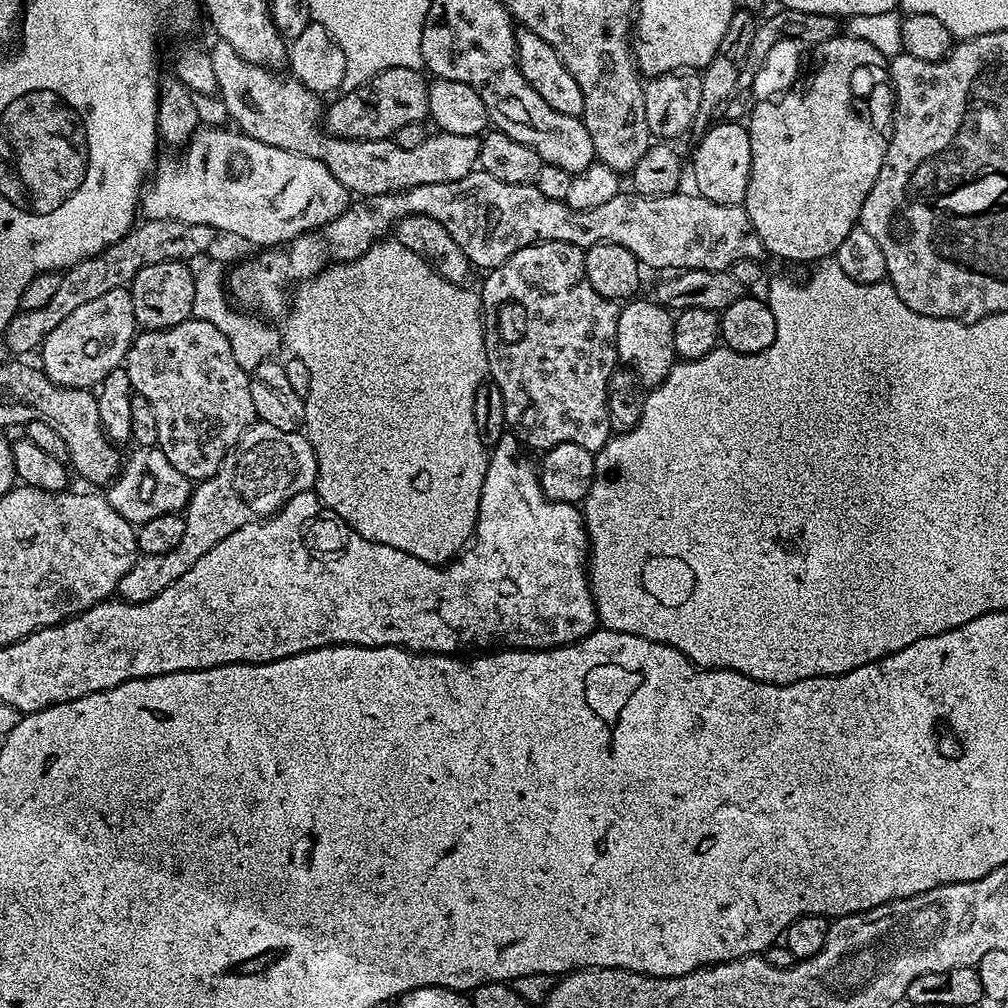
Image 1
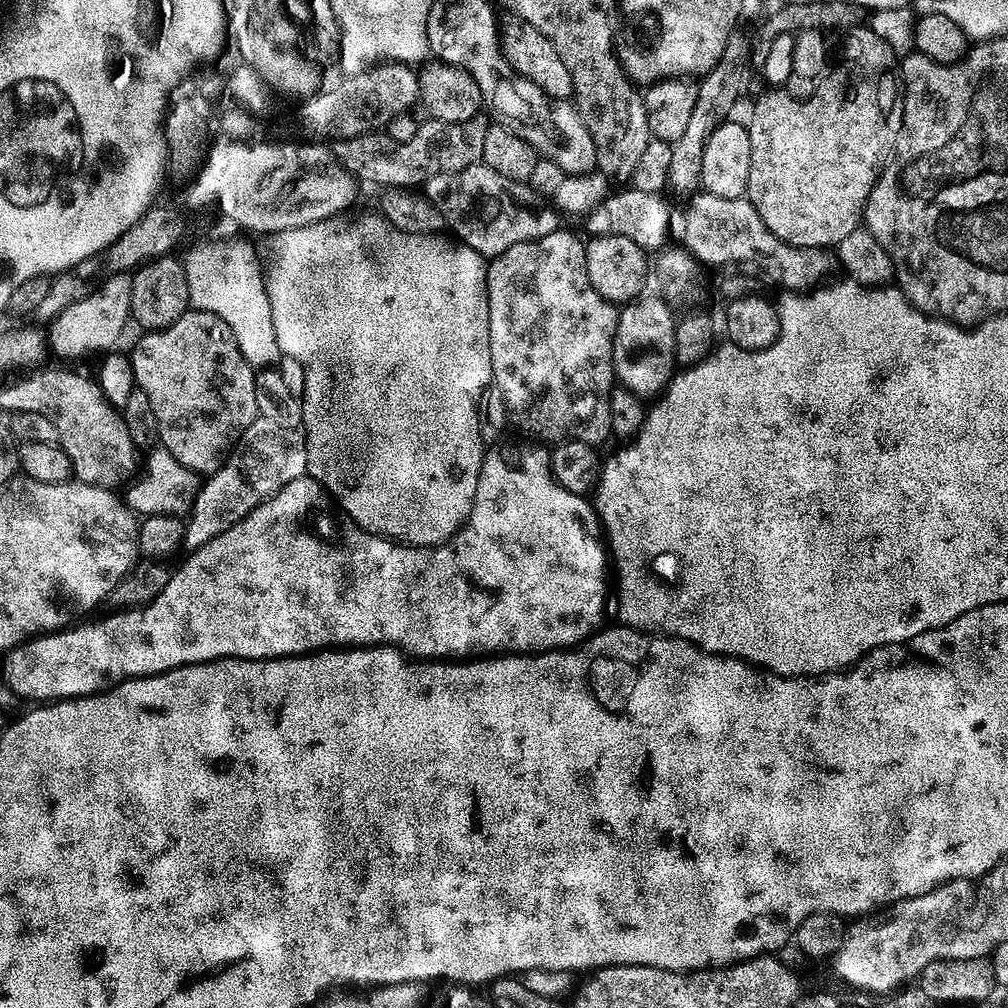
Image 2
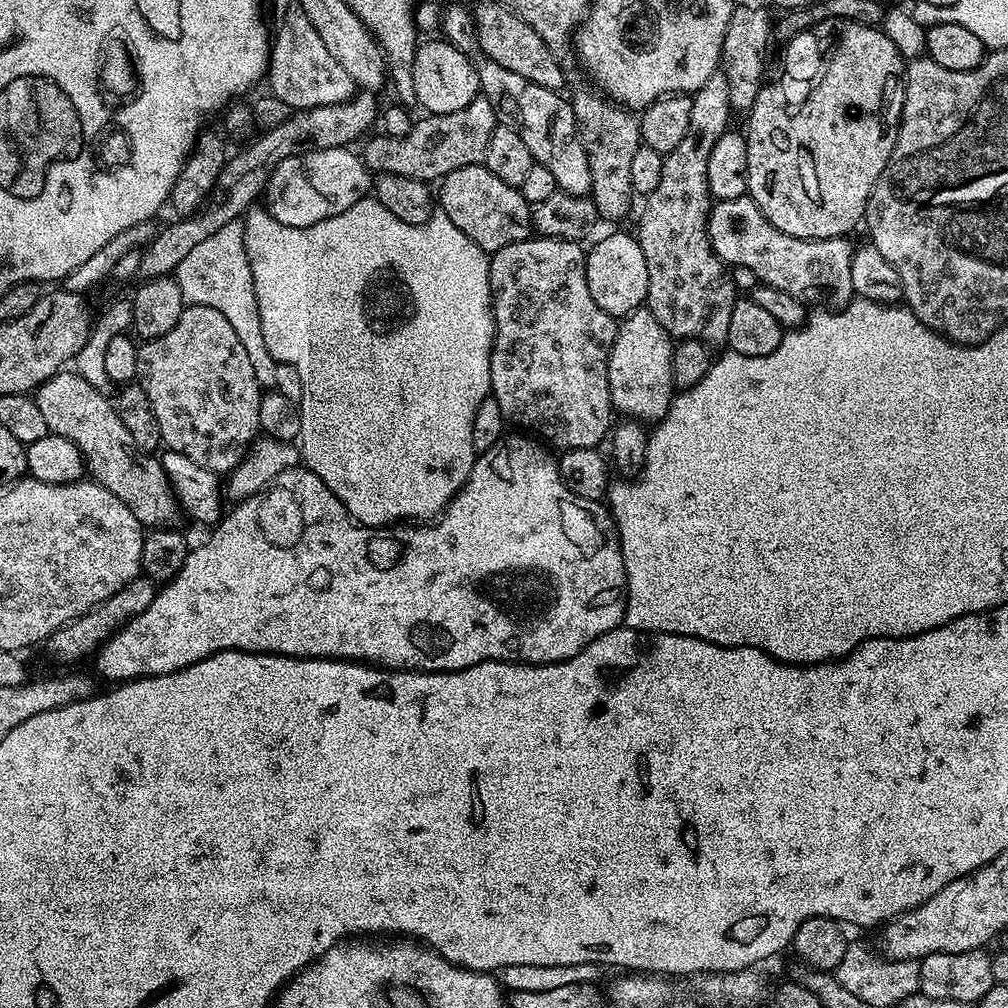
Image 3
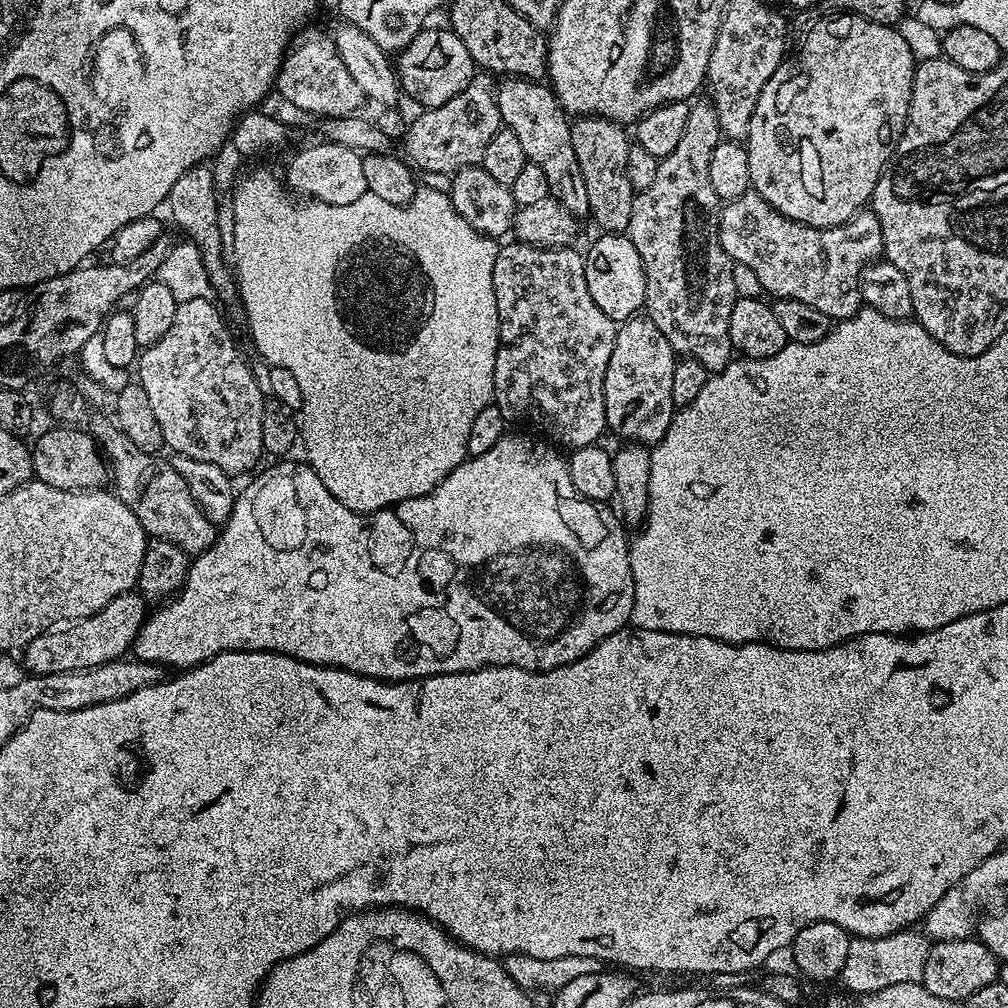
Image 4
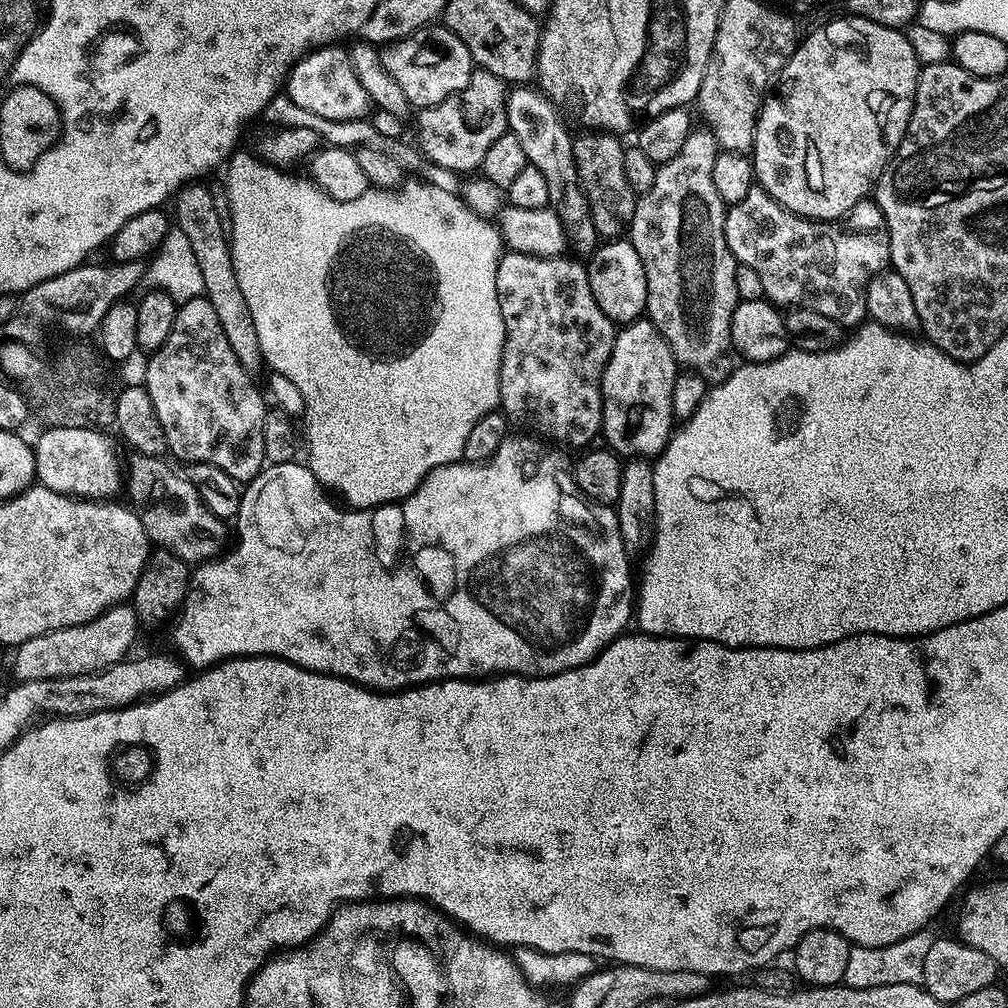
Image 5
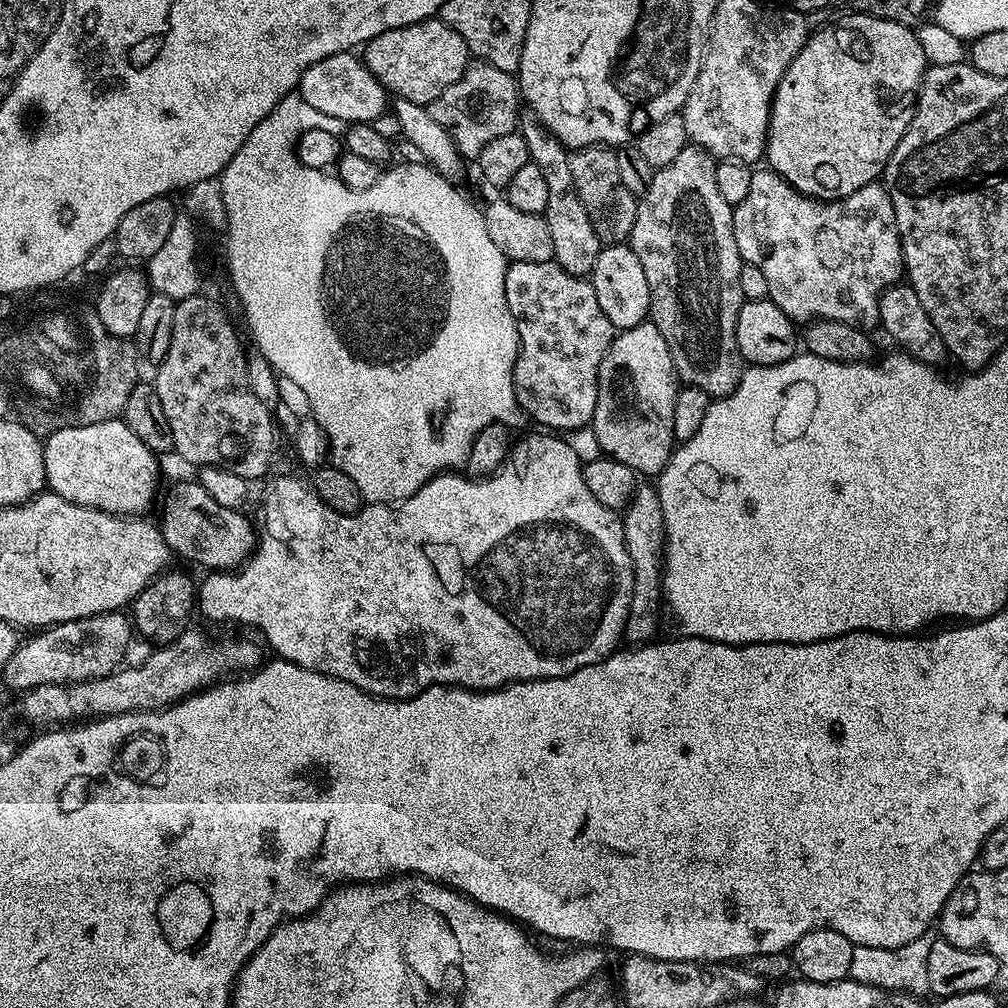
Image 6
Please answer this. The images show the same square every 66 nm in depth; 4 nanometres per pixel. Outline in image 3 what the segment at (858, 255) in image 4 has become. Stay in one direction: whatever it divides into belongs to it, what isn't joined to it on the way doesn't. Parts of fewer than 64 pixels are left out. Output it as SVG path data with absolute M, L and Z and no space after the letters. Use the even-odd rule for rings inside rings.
M747 194L733 200L716 200L713 203L708 217L708 239L711 240L712 248L725 264L750 266L750 270L754 270L759 283L778 286L778 290L786 290L786 294L790 294L790 290L802 288L802 282L798 284L798 276L812 282L816 278L826 278L828 274L836 274L838 268L844 270L846 256L852 256L854 251L853 241L843 236L834 237L834 242L842 242L838 254L820 252L820 248L824 248L824 246L798 246L796 244L788 256L792 260L788 260L788 262L792 262L792 264L802 262L804 266L800 268L800 272L792 272L794 270L792 264L786 266L782 260L782 254L786 254L786 252L782 252L782 244L786 240L778 238L778 229L764 217L762 210L758 210L756 203ZM766 248L768 248L768 254L766 254ZM816 248L818 248L818 252L816 252ZM770 250L774 250L774 252L770 252ZM814 266L818 266L818 270L814 270Z

